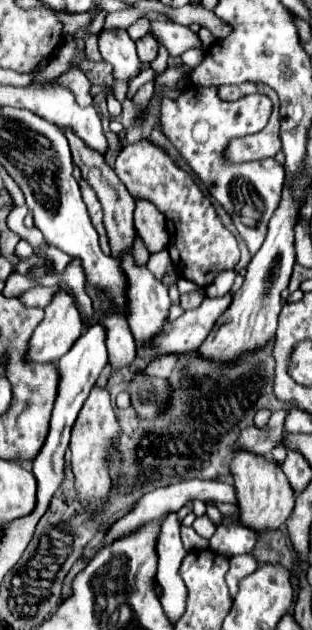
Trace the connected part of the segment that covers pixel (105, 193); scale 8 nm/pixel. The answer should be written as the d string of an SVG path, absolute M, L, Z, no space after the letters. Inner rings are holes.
M66 128L64 136L70 142L74 164L80 168L82 178L94 188L94 192L98 194L98 200L104 208L104 226L106 232L108 232L108 240L110 240L111 256L114 256L116 260L122 260L122 256L132 250L134 240L136 240L136 230L134 230L134 224L132 224L132 214L134 214L134 208L136 208L134 198L130 196L130 192L126 192L126 186L120 182L120 178L114 174L114 170L104 164L104 158L102 158L100 152L94 152L92 148L86 148L86 144L82 144L82 138L74 136L74 132L70 132L70 128Z

